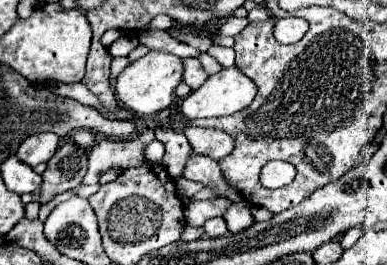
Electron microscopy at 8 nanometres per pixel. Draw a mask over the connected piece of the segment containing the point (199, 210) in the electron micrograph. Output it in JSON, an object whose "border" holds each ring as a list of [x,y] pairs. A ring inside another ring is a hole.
{"border":[[[219,197],[215,201],[195,201],[192,200],[185,207],[186,224],[193,227],[203,227],[203,223],[213,215],[219,217],[231,203],[225,197]]]}

